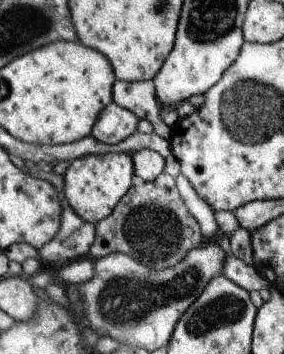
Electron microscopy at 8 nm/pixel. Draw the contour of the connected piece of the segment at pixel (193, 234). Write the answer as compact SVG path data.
M165 172L153 180L131 185L112 208L111 214L96 222L94 229L94 241L88 250L93 258L125 253L156 272L171 268L187 251L203 242L199 225L179 196L174 178Z

